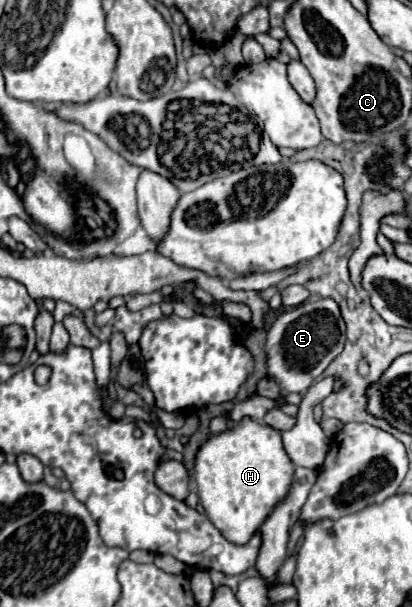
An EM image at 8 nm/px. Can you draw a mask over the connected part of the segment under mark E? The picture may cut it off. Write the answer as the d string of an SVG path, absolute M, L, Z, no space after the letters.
M314 298L280 314L266 336L268 376L286 394L302 394L344 348L346 326L332 298Z

